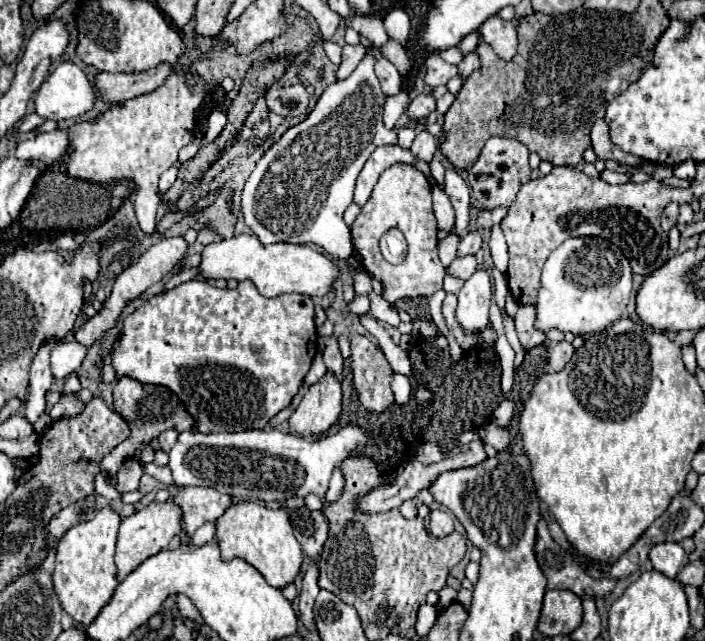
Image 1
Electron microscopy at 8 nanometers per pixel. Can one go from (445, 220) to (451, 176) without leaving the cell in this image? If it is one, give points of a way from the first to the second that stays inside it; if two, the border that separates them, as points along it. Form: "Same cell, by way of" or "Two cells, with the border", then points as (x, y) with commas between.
Two cells, with the border (439, 229), (451, 232), (452, 227), (455, 225), (455, 211), (443, 186)

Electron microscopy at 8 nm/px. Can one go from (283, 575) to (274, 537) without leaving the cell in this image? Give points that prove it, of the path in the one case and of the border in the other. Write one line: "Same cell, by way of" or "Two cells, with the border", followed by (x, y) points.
Same cell, by way of (288, 569)

